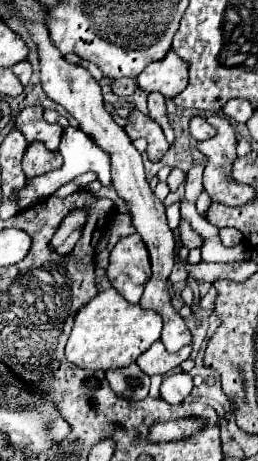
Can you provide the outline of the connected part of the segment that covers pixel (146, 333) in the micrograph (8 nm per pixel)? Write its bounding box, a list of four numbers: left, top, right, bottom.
[65,289,163,371]

